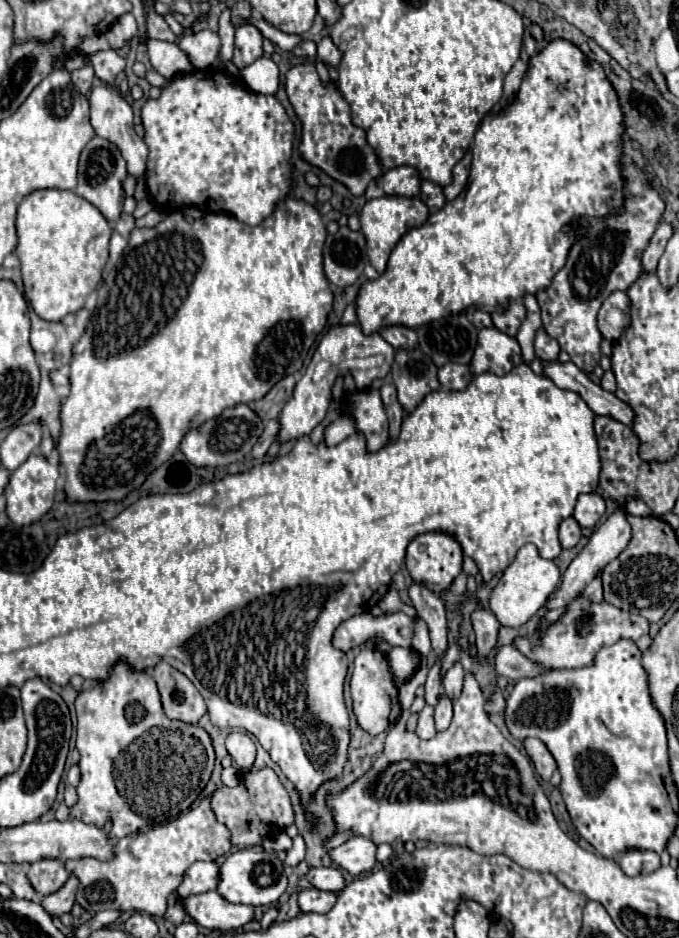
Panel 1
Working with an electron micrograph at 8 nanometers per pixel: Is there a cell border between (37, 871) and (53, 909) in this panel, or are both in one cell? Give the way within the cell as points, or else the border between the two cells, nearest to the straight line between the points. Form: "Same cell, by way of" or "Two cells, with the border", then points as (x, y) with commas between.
Two cells, with the border (42, 897), (58, 891), (71, 874)

